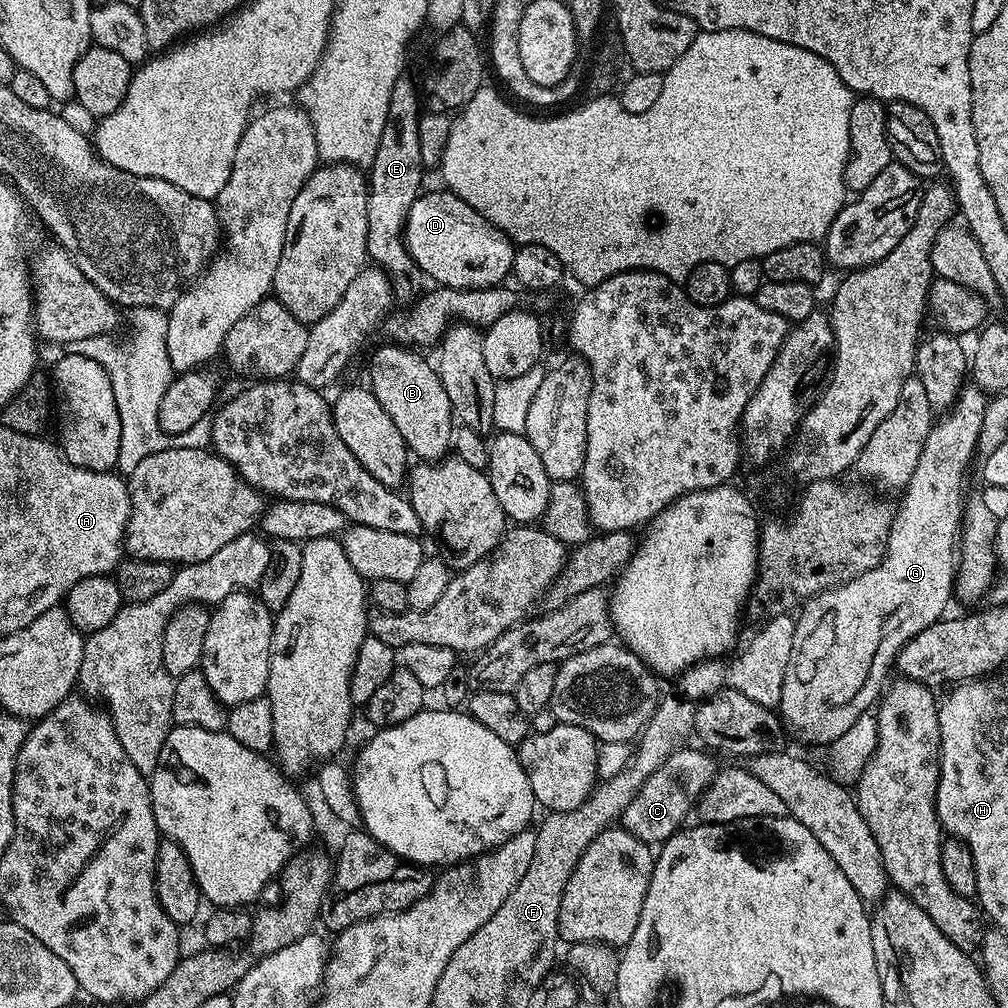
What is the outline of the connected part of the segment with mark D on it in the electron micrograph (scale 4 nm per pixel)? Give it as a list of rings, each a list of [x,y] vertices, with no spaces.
[[[439,190],[428,192],[416,197],[410,206],[408,217],[404,223],[404,245],[412,255],[412,261],[420,267],[421,273],[436,280],[437,285],[446,288],[494,288],[509,279],[512,270],[512,259],[516,253],[513,241],[500,228],[495,228],[482,214],[474,210],[462,198],[458,198],[455,191]]]

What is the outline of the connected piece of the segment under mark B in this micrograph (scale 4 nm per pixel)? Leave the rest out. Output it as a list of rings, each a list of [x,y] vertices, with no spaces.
[[[395,342],[387,343],[373,354],[368,364],[367,387],[372,389],[374,398],[382,402],[382,410],[390,414],[394,426],[398,426],[398,434],[402,434],[409,453],[417,461],[442,460],[452,448],[454,410],[450,398],[446,398],[440,375],[429,361],[427,364],[416,353],[419,351]]]

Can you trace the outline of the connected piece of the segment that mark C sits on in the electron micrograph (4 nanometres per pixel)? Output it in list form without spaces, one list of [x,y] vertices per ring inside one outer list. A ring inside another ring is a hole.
[[[681,746],[676,749],[670,758],[634,794],[630,806],[626,806],[622,817],[622,826],[627,832],[638,837],[644,844],[649,846],[663,845],[675,832],[685,827],[688,815],[693,815],[694,809],[699,805],[701,796],[710,786],[710,782],[716,777],[718,763],[711,756],[711,751],[700,748],[688,748]]]

